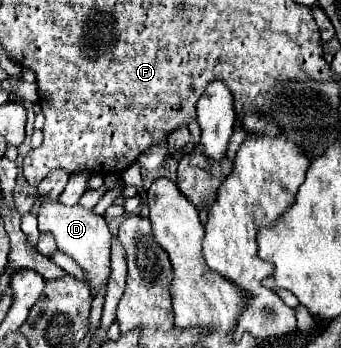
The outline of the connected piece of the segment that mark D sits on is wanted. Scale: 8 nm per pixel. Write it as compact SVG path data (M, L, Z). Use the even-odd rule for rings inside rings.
M49 198L41 200L37 218L39 218L39 234L47 232L47 234L55 236L57 248L61 252L65 252L67 256L71 256L87 272L87 278L91 282L91 294L95 296L99 292L99 286L105 284L105 280L107 280L107 276L111 272L111 266L109 266L111 232L107 228L105 218L97 216L93 210L83 208L79 204L65 206L65 204L61 204L57 200L49 200Z

